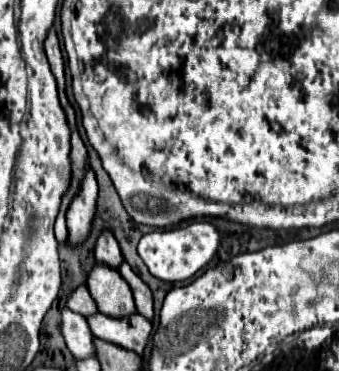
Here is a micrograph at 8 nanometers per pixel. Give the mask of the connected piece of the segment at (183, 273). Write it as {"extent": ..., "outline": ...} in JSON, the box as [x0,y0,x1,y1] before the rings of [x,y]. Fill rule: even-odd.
{"extent":[139,222,221,282],"outline":[[[187,222],[171,230],[153,230],[139,240],[139,256],[149,272],[165,282],[183,282],[207,266],[221,248],[221,232],[209,222]]]}

